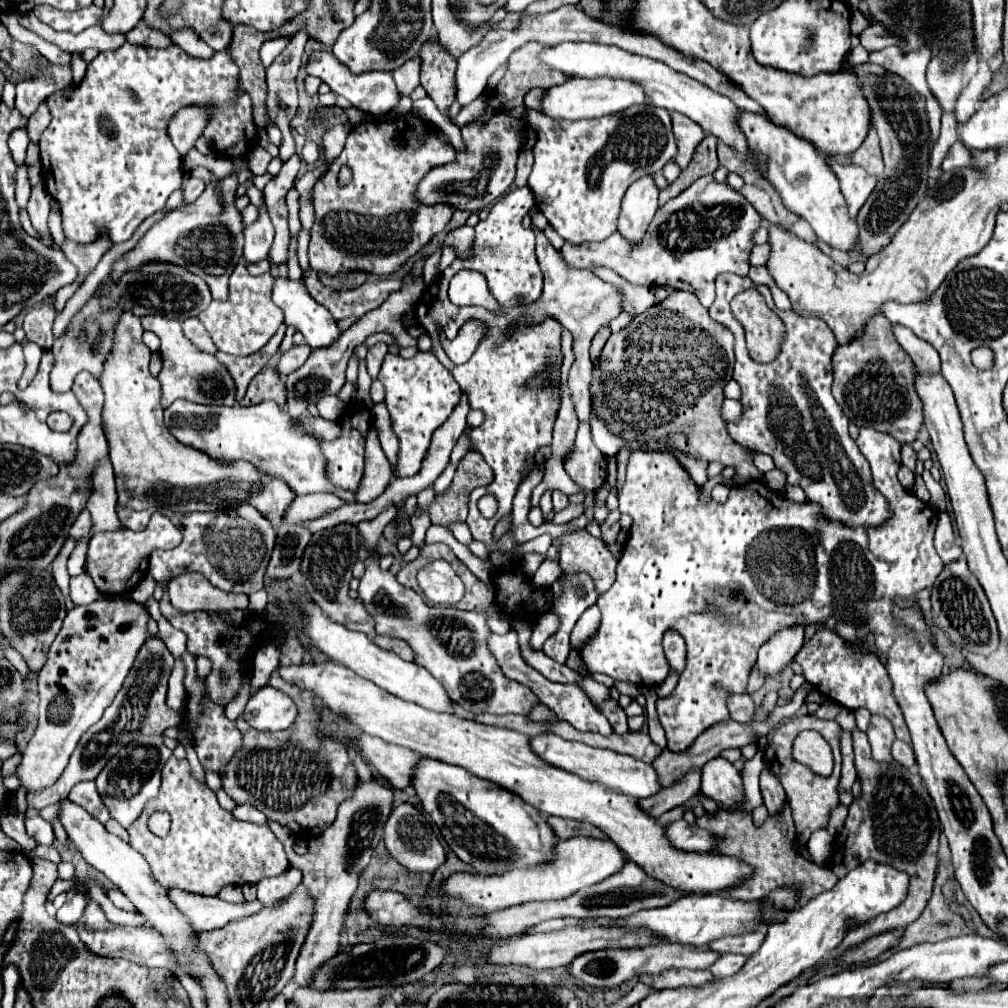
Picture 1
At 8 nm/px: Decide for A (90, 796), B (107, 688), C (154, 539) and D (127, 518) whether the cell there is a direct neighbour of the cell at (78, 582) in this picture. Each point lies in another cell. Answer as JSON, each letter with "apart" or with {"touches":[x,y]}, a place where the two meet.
{"A":"apart","B":{"touches":[84,604]},"C":{"touches":[93,580]},"D":"apart"}

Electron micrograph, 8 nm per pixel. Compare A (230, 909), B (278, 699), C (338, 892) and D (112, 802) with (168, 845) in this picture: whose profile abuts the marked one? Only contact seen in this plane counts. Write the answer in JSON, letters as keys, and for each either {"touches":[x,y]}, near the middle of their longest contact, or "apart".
{"A":{"touches":[191,892]},"B":"apart","C":{"touches":[285,853]},"D":{"touches":[158,791]}}

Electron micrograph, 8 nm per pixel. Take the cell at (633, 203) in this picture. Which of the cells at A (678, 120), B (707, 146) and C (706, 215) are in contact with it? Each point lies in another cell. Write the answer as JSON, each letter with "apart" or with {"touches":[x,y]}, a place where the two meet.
{"A":"apart","B":{"touches":[658,197]},"C":{"touches":[643,235]}}

